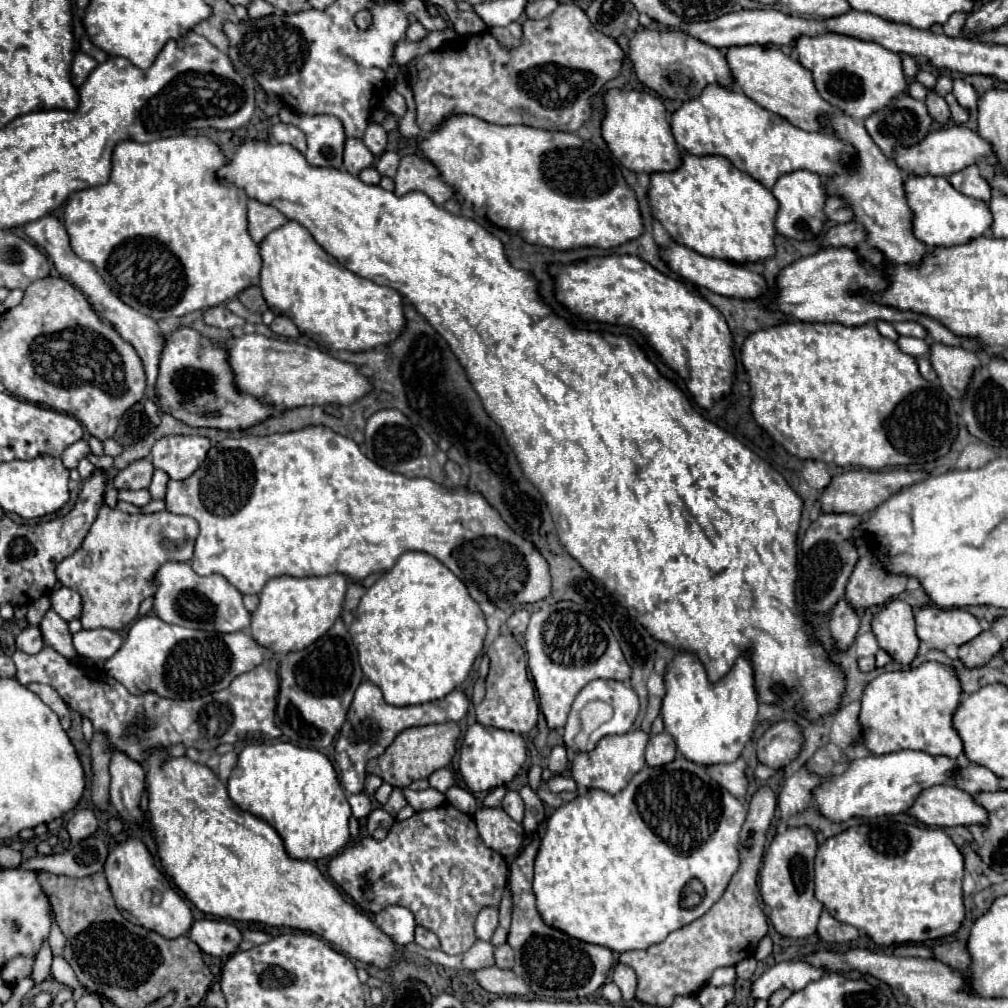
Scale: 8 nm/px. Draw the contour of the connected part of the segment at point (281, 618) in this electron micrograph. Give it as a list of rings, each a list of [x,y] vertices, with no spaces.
[[[340,573],[326,577],[274,577],[270,579],[262,593],[260,603],[252,611],[250,633],[258,645],[270,649],[272,653],[290,653],[306,649],[322,633],[326,633],[342,613],[342,601],[346,595],[346,577]]]

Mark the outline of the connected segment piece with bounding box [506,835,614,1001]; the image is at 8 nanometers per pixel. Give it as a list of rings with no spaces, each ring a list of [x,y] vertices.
[[[536,835],[510,865],[508,889],[512,893],[512,925],[506,943],[514,949],[512,971],[516,973],[516,977],[522,977],[522,981],[526,981],[526,985],[538,999],[576,1001],[576,997],[588,997],[600,985],[604,985],[608,971],[614,965],[614,957],[610,949],[578,941],[542,921],[540,913],[536,911],[534,891],[532,891],[532,873],[534,873],[532,869],[538,847],[540,847],[540,837]]]

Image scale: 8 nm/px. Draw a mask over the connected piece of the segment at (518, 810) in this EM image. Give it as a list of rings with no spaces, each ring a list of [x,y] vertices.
[[[506,791],[500,807],[502,807],[516,823],[522,823],[522,819],[524,819],[524,801],[522,801],[522,797],[520,797],[516,791]]]

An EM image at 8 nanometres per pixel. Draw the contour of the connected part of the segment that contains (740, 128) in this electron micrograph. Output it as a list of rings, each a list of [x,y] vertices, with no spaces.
[[[718,83],[706,85],[696,99],[684,101],[672,113],[670,127],[680,149],[694,155],[722,155],[730,159],[736,169],[746,171],[768,189],[778,177],[796,169],[818,175],[842,173],[854,155],[854,149],[842,145],[832,133],[798,129],[784,117],[762,109],[744,93],[726,89]]]

